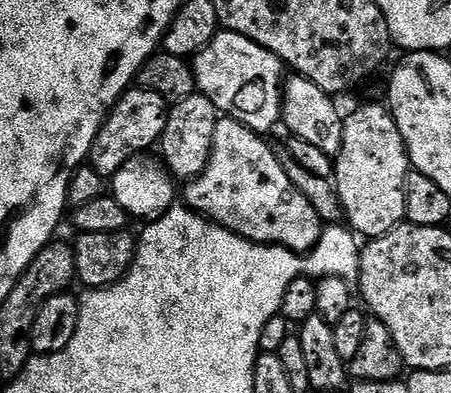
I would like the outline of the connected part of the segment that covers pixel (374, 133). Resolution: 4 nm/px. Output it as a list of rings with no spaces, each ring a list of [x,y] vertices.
[[[386,105],[359,106],[351,115],[348,113],[344,117],[341,148],[333,158],[333,185],[343,205],[346,225],[356,235],[367,240],[380,238],[393,228],[404,225],[407,217],[405,188],[407,175],[412,173],[412,170],[411,160],[407,156],[407,145]]]

